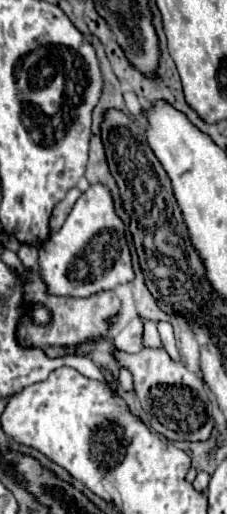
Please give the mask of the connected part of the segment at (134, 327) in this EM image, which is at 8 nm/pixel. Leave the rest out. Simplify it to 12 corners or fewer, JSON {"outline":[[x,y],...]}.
{"outline":[[131,320],[113,336],[115,350],[139,352],[143,324]]}

